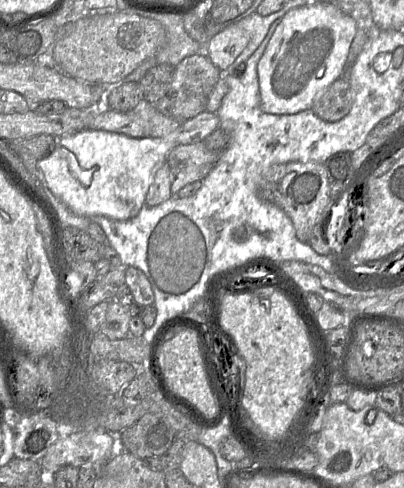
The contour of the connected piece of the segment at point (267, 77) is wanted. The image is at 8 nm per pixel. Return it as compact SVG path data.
M311 1L287 11L257 65L261 109L274 115L295 114L311 109L324 90L335 80L346 77L347 57L355 34L355 20L332 2Z

